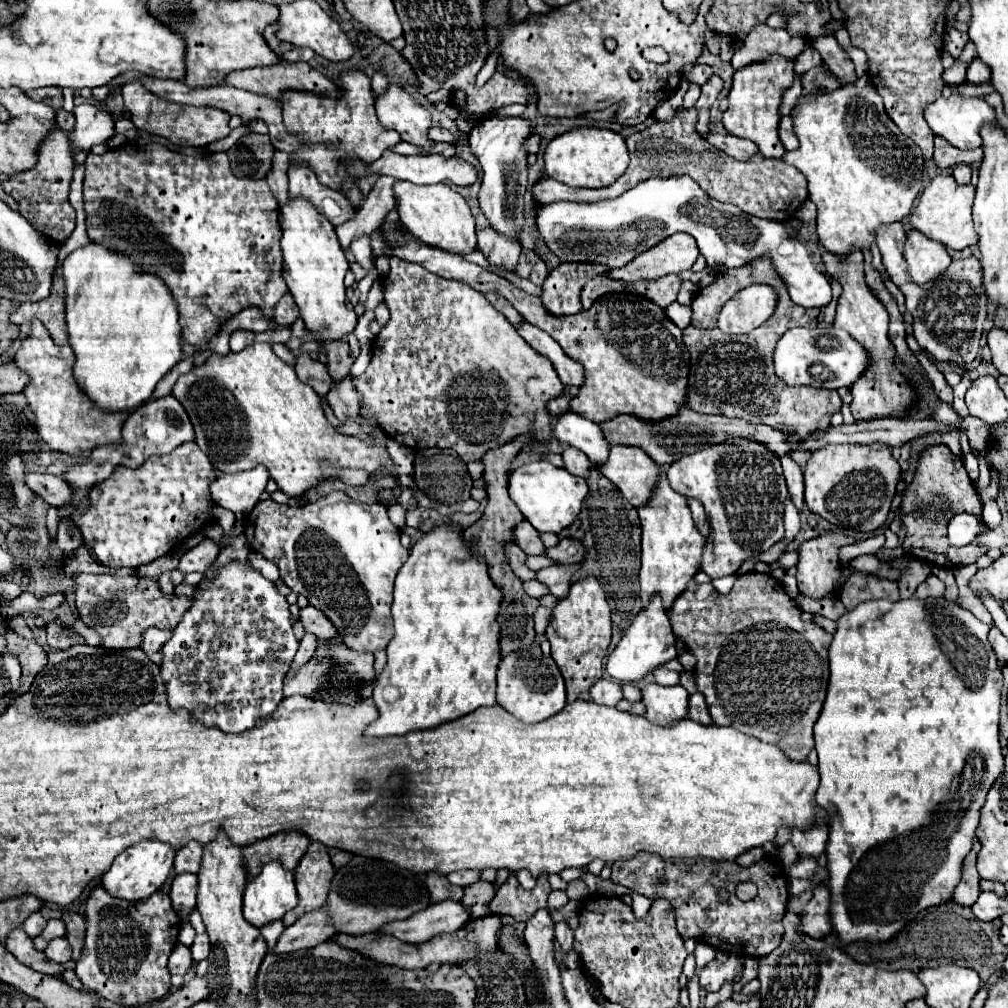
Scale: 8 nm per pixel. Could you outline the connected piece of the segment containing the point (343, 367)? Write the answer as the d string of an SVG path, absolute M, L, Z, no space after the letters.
M351 333L351 335L347 335L341 341L323 343L323 347L327 349L329 375L333 377L333 381L339 383L341 379L345 379L351 373L351 365L359 357L359 341Z

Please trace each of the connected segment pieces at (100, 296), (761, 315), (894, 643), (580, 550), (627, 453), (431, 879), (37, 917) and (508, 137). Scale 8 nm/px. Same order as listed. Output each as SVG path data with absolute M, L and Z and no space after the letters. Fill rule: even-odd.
M89 243L73 251L61 265L67 285L67 325L69 343L75 351L75 379L79 387L105 411L133 411L151 399L157 383L181 361L181 327L177 323L177 303L167 285L153 273L145 273L127 255L105 245Z
M751 285L733 297L719 315L719 329L723 333L749 333L763 325L775 311L777 297L769 285Z
M949 587L941 599L901 599L901 601L865 601L857 609L847 611L837 621L837 633L829 649L831 679L823 711L815 723L815 749L819 753L819 775L821 785L815 801L829 815L829 839L825 847L829 881L827 889L831 895L831 923L841 943L891 941L915 915L923 909L943 905L951 901L953 889L961 881L963 859L971 851L975 829L979 825L979 813L985 805L985 795L993 781L1003 773L1003 753L999 745L999 707L1003 675L997 657L987 641L989 625L981 623L973 613L957 605L957 589Z
M563 539L557 547L547 549L547 557L555 559L559 565L571 565L581 563L585 557L585 547L577 539Z
M613 445L609 461L599 471L613 481L625 499L635 507L645 507L659 481L659 465L639 447Z
M435 871L427 875L427 887L429 887L429 893L431 893L433 903L445 901L445 899L461 901L461 897L463 897L463 887L453 885L445 875L439 875Z
M35 911L35 913L33 913L33 917L25 919L23 929L25 929L25 933L27 933L29 937L37 937L37 935L41 935L41 931L45 929L45 925L47 925L45 917L43 917L39 911Z
M493 117L481 121L469 133L471 153L479 159L483 167L483 181L479 191L479 207L489 219L489 225L509 237L519 241L519 233L525 225L525 191L527 191L527 147L525 141L531 137L533 123L525 117Z

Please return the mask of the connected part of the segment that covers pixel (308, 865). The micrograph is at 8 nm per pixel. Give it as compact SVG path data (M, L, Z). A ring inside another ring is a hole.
M313 841L293 873L299 893L299 905L289 913L285 913L283 923L287 927L293 925L305 913L325 905L331 889L331 879L335 875L335 869L327 855L327 847Z

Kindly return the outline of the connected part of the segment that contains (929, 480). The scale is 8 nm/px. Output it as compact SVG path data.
M937 445L925 449L923 457L919 459L919 467L915 473L915 481L909 485L909 489L903 495L901 503L901 521L905 529L905 539L903 539L903 551L905 555L919 557L923 559L923 551L941 555L947 565L957 567L957 565L969 565L975 563L983 553L987 553L987 547L979 547L977 541L965 545L965 547L951 547L947 541L947 523L949 519L959 513L971 513L979 517L981 521L981 501L975 491L973 481L969 479L965 465L959 457L955 457L947 445Z

